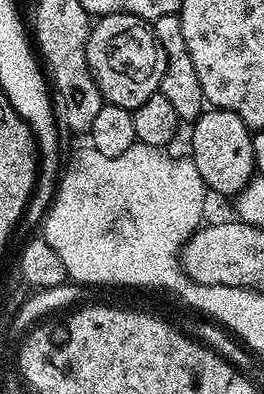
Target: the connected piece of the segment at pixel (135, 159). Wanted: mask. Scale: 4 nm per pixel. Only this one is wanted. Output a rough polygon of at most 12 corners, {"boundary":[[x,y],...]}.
{"boundary":[[90,145],[40,231],[86,287],[166,289],[228,329],[179,266],[207,187],[191,158]]}

